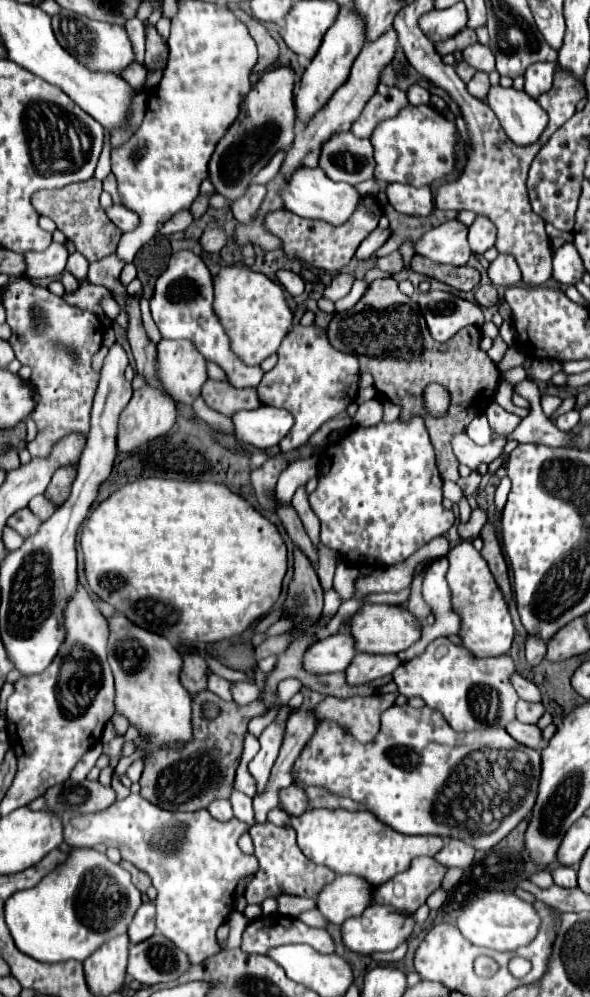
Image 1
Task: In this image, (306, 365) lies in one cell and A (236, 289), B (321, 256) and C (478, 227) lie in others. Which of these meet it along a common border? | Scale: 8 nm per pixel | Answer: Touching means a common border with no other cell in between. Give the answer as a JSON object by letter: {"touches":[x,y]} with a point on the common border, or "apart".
{"A":{"touches":[284,339]},"B":"apart","C":"apart"}

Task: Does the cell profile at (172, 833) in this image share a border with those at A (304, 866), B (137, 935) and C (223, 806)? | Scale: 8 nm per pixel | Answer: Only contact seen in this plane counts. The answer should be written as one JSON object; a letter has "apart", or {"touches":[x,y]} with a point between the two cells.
{"A":{"touches":[257,863]},"B":{"touches":[155,916]},"C":{"touches":[217,819]}}

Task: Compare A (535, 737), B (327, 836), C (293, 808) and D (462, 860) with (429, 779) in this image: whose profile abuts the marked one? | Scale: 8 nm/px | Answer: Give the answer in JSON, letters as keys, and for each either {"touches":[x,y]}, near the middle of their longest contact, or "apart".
{"A":{"touches":[519,742]},"B":{"touches":[395,829]},"C":{"touches":[299,786]},"D":{"touches":[463,841]}}

